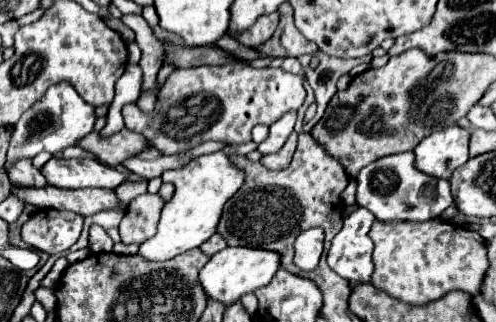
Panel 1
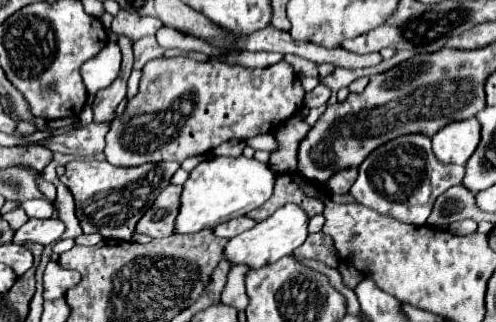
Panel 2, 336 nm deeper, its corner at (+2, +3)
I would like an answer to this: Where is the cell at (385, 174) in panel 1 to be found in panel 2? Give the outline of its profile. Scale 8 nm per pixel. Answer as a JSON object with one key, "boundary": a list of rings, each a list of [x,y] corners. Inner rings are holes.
{"boundary":[[[410,133],[374,149],[360,165],[360,175],[352,185],[350,193],[360,205],[366,205],[382,215],[392,215],[398,221],[410,225],[424,225],[436,197],[452,185],[460,185],[462,177],[464,167],[444,165],[436,161],[430,139],[422,133]]]}

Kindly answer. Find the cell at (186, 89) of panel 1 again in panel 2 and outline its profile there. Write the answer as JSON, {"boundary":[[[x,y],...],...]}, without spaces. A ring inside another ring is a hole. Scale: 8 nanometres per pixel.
{"boundary":[[[158,57],[158,59],[152,59],[144,65],[142,69],[142,79],[140,79],[140,89],[138,93],[128,101],[126,105],[126,111],[122,113],[122,117],[116,117],[112,123],[110,123],[110,131],[106,133],[106,149],[104,149],[104,155],[106,155],[106,161],[114,167],[138,167],[138,165],[144,165],[144,163],[160,163],[160,161],[178,161],[182,163],[184,159],[188,157],[194,157],[194,155],[200,155],[200,153],[208,153],[212,151],[214,147],[218,147],[220,143],[226,143],[226,141],[246,141],[250,137],[256,137],[256,135],[262,135],[262,133],[272,133],[282,121],[290,119],[292,115],[296,115],[304,105],[304,89],[296,77],[296,73],[292,71],[292,65],[288,65],[286,61],[280,61],[272,67],[264,67],[264,69],[248,69],[248,67],[242,67],[242,65],[230,65],[226,61],[218,61],[218,59],[206,59],[206,61],[196,61],[192,57]]]}

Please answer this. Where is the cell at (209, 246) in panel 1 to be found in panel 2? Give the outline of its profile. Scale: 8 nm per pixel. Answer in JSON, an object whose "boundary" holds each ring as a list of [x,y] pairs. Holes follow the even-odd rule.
{"boundary":[[[240,217],[240,219],[232,219],[232,221],[228,221],[228,223],[220,223],[220,225],[214,229],[214,233],[216,233],[218,237],[232,239],[232,237],[240,235],[242,231],[252,229],[254,225],[256,225],[254,219],[250,219],[250,217]]]}

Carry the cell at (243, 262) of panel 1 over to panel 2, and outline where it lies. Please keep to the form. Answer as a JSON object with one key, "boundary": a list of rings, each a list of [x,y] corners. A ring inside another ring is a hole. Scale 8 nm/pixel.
{"boundary":[[[288,203],[268,219],[260,221],[256,227],[240,233],[236,239],[230,239],[224,249],[224,259],[228,259],[232,265],[244,263],[250,265],[252,269],[258,269],[278,261],[284,255],[292,255],[294,249],[300,247],[306,237],[308,237],[308,215],[304,213],[304,209],[300,209],[300,205]]]}

